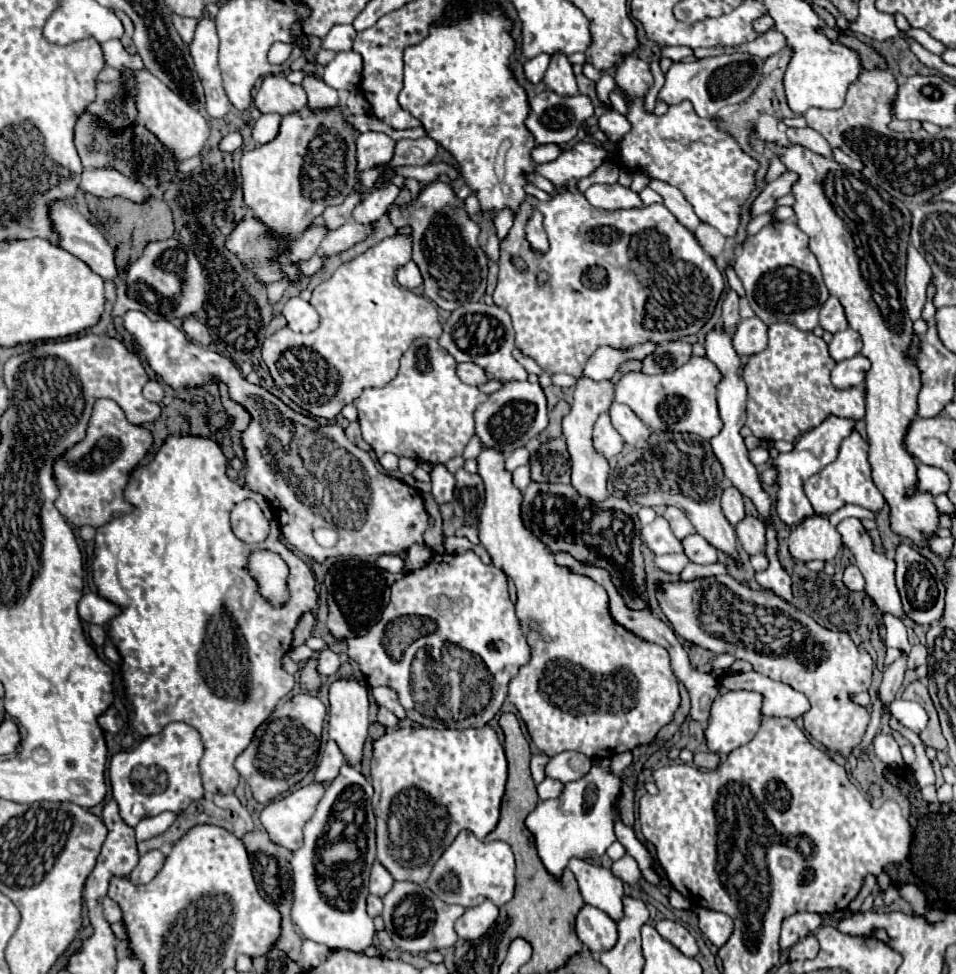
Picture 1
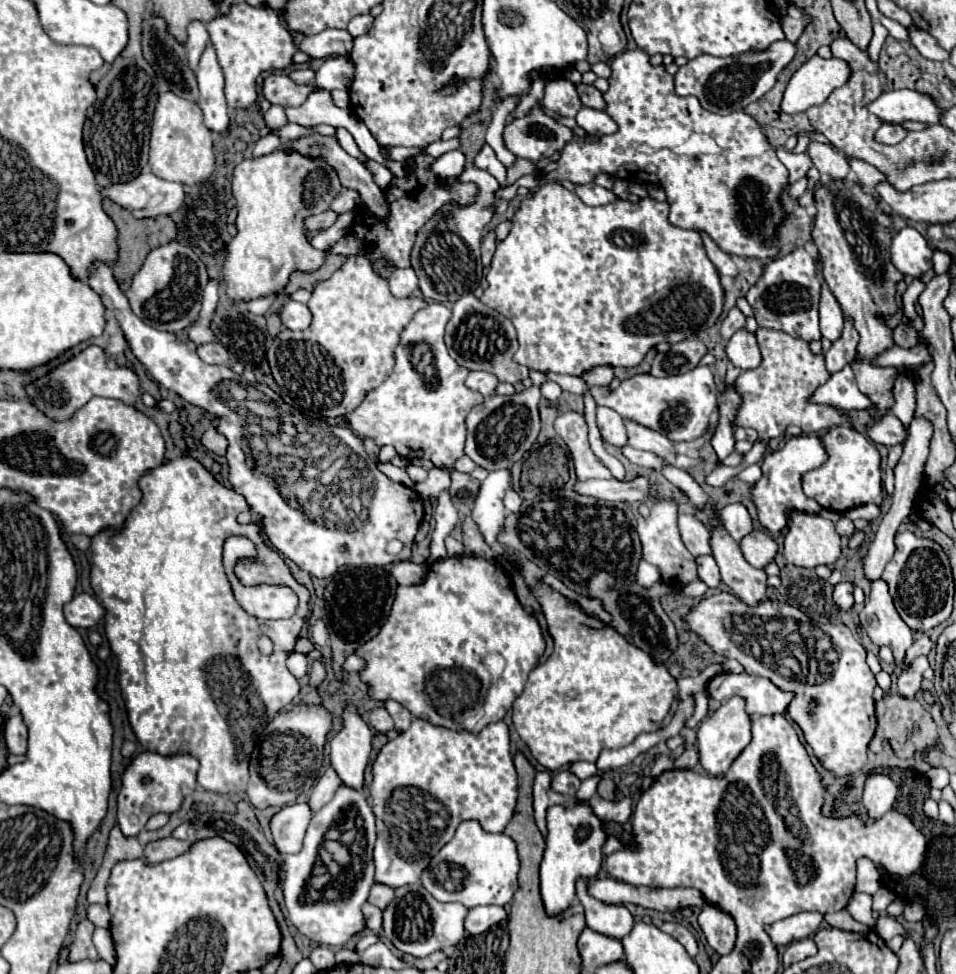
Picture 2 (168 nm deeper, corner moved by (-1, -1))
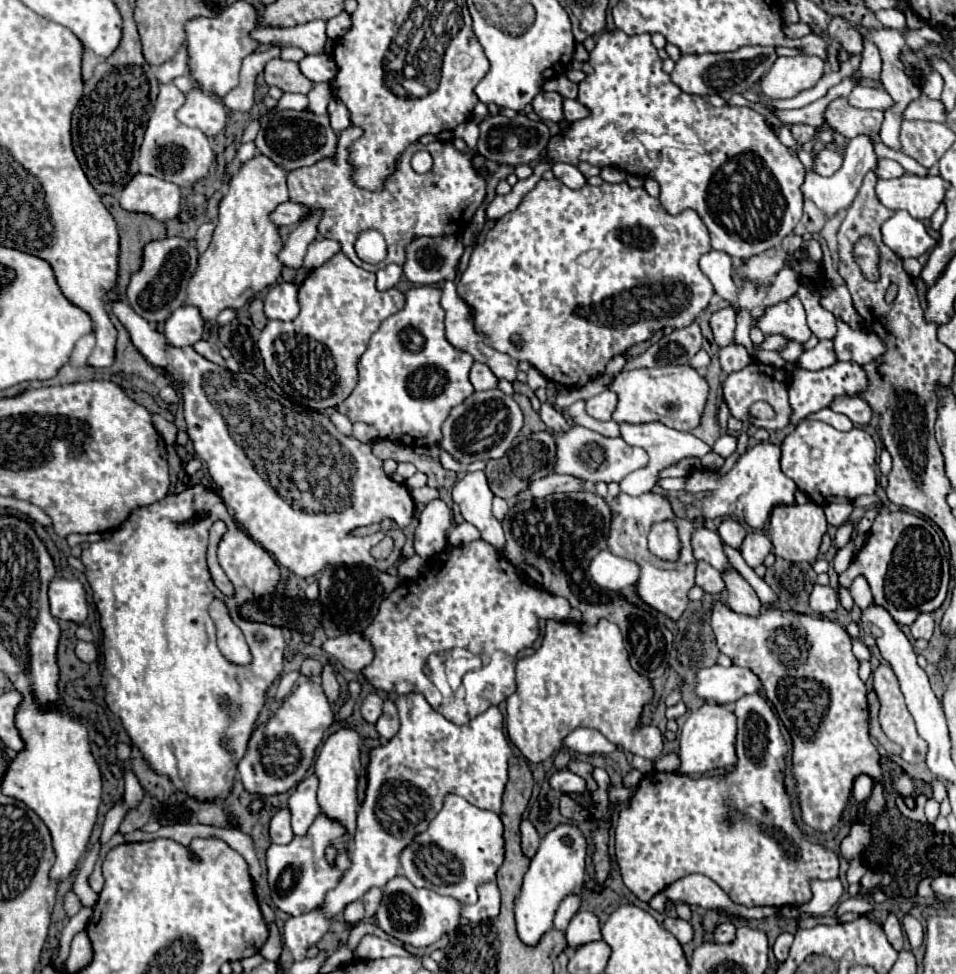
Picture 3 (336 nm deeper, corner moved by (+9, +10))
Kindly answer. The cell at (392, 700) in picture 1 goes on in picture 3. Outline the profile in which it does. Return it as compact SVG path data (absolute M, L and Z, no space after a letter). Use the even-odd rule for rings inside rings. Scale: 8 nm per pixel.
M392 700L384 702L384 714L378 718L376 722L376 730L380 734L380 738L384 738L384 742L388 738L392 738L400 728L400 720L398 720L398 710L396 704Z

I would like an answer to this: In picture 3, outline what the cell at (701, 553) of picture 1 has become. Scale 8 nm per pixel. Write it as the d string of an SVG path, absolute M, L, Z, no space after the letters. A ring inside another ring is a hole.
M698 560L698 566L696 566L696 584L704 588L704 592L708 594L720 594L724 590L724 580L720 572L702 560Z

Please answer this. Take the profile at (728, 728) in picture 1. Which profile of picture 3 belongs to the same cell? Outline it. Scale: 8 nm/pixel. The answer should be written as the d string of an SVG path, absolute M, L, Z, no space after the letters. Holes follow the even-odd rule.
M704 702L696 712L688 716L688 720L682 726L682 738L680 738L680 770L682 774L696 774L696 772L708 772L714 768L730 768L736 762L734 752L734 740L736 740L736 716L732 710L728 710L722 704Z

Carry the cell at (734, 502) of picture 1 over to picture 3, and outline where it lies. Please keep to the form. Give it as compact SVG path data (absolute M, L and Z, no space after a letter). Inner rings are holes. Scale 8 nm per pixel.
M724 518L722 524L720 524L720 528L718 528L718 534L720 534L720 538L722 538L726 544L738 548L738 546L742 544L742 538L746 536L746 530L744 530L744 526L742 526L740 522L736 522L734 518Z

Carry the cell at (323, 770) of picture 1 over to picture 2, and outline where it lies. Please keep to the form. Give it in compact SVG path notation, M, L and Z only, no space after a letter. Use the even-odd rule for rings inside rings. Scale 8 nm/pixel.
M326 769L322 773L322 777L316 781L316 785L312 787L312 795L308 799L308 805L312 809L312 813L318 813L336 793L336 789L340 787L340 779L338 775L334 773L334 769Z

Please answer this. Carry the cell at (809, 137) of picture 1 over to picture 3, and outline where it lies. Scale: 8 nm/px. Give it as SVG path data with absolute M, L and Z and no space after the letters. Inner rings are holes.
M826 146L814 156L814 170L820 176L832 176L842 166L842 154L838 154L834 148Z

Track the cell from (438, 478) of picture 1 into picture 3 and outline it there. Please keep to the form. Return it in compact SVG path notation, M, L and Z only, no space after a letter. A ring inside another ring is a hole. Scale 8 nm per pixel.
M432 500L420 514L416 536L414 536L414 550L422 560L430 560L440 554L446 546L446 530L452 524L450 508L440 500Z

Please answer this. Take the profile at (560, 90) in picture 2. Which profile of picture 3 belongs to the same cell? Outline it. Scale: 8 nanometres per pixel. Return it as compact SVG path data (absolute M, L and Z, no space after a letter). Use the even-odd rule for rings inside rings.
M540 92L534 100L534 112L546 122L560 122L562 120L562 96L558 92Z

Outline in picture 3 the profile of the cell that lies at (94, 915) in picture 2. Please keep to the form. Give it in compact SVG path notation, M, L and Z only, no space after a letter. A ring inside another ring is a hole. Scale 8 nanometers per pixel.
M68 892L66 898L64 898L64 908L66 908L68 916L74 916L82 908L82 902L80 902L80 898L74 892Z

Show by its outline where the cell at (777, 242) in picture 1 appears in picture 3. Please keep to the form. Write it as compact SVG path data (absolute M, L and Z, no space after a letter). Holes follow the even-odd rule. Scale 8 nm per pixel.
M798 294L790 296L784 302L768 306L762 316L756 318L756 326L764 334L784 334L794 342L806 342L812 332L806 324L806 312Z

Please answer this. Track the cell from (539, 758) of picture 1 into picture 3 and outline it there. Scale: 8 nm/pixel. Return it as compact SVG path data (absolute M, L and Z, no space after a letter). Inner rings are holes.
M528 818L522 820L522 824L520 824L520 832L522 832L522 852L524 852L526 856L532 858L532 856L536 854L536 850L538 850L540 834L538 834L534 822L528 820Z

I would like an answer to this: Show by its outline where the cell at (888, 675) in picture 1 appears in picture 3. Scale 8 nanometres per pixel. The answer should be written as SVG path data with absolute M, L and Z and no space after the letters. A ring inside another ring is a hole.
M920 614L918 620L912 624L912 636L914 638L930 640L932 630L934 630L934 618L930 614Z

